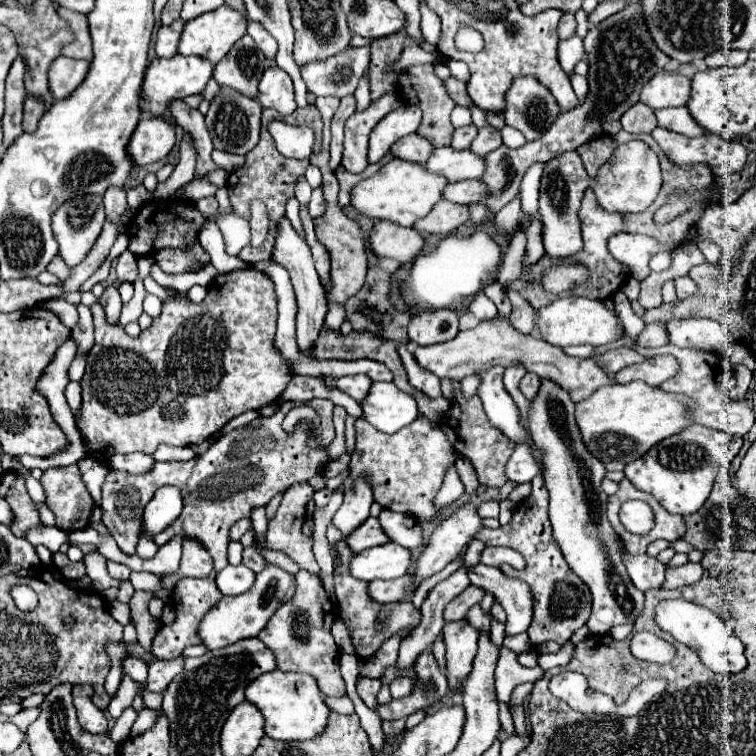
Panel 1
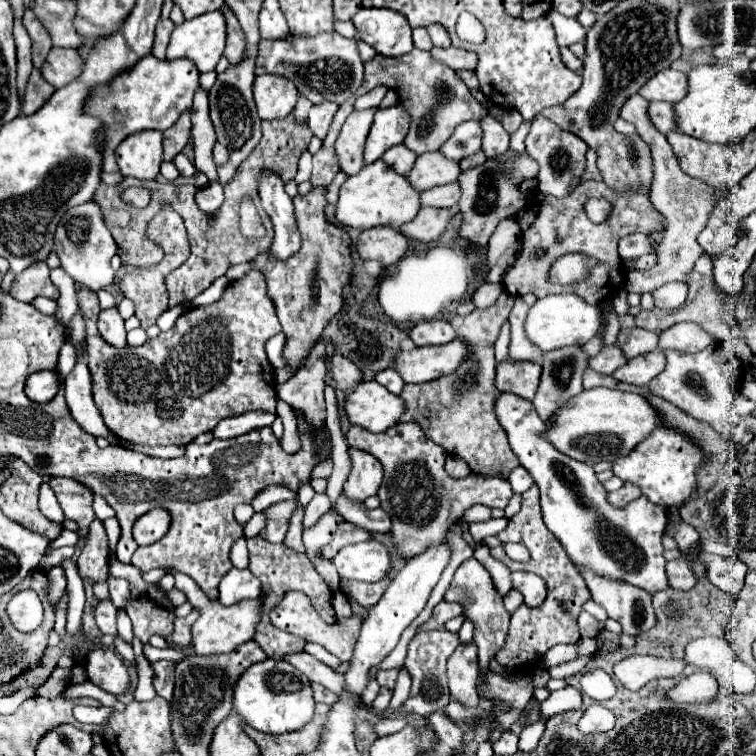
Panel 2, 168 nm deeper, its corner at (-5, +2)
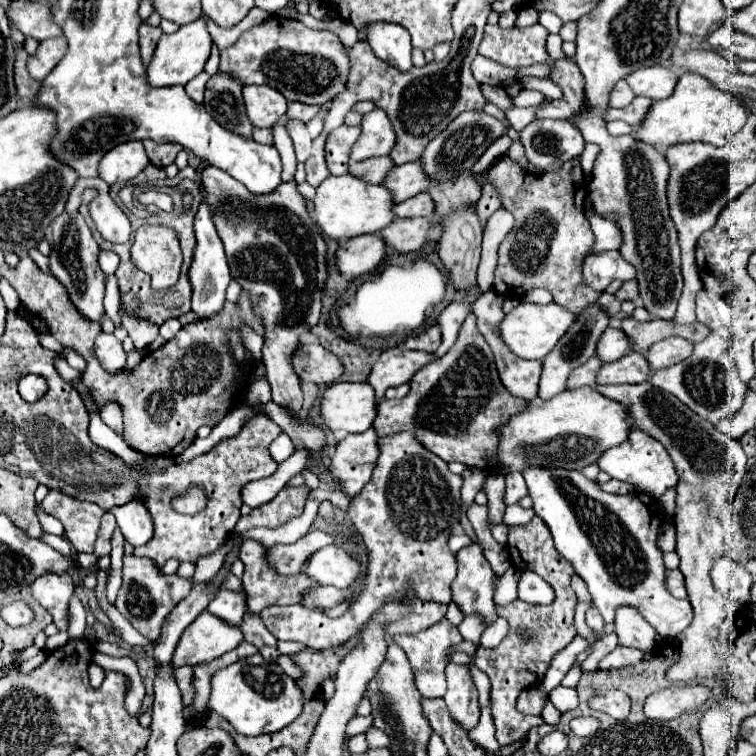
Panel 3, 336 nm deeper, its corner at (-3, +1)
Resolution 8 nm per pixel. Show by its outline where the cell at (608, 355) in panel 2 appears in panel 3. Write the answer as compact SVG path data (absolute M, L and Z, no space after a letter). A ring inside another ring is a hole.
M592 357L588 359L584 365L580 365L570 377L568 377L568 389L578 389L584 385L594 385L596 383L596 375L602 369L604 361L600 357Z

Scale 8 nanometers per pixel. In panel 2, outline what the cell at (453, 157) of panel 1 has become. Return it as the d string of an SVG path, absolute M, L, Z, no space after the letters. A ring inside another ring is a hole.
M440 152L422 154L416 158L410 174L406 176L408 182L412 182L414 190L422 192L434 186L456 182L460 176L460 164L446 160Z

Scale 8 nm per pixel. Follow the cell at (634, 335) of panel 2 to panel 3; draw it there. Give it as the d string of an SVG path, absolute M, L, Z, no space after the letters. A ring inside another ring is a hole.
M608 327L604 331L604 335L600 337L598 347L596 347L596 355L600 355L600 359L604 359L604 363L618 361L624 355L628 355L630 351L632 351L630 337L622 329L612 329L612 327Z

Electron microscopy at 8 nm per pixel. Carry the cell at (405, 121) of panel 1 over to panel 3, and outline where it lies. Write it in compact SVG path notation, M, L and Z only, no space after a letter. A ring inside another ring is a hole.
M374 109L366 113L362 119L362 135L352 147L350 159L364 161L370 157L388 155L394 145L396 145L396 133L386 111Z

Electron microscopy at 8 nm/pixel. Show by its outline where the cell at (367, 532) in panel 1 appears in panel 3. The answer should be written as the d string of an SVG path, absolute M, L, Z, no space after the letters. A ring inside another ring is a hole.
M312 529L308 535L304 535L300 541L292 545L274 545L270 549L268 561L274 563L274 569L282 575L294 575L302 573L308 559L322 547L328 547L334 543L334 535L322 529Z

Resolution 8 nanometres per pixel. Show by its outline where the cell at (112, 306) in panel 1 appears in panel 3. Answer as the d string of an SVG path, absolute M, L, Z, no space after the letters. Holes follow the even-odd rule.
M100 331L100 335L96 337L94 351L96 351L100 365L110 373L116 373L126 365L126 351L122 343L114 337L114 333Z

